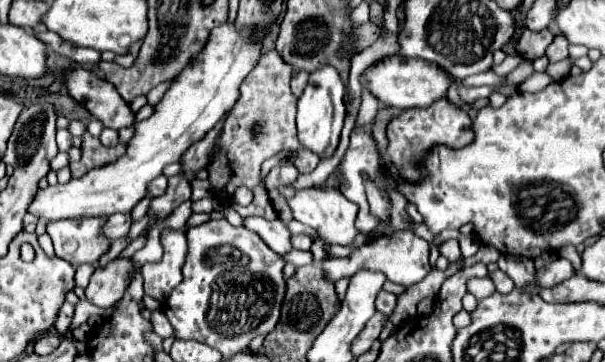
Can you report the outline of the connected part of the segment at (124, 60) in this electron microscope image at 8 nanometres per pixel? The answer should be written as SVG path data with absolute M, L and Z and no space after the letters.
M138 41L138 43L135 43L126 55L117 55L114 62L124 68L130 67L138 56L142 42L143 41Z

